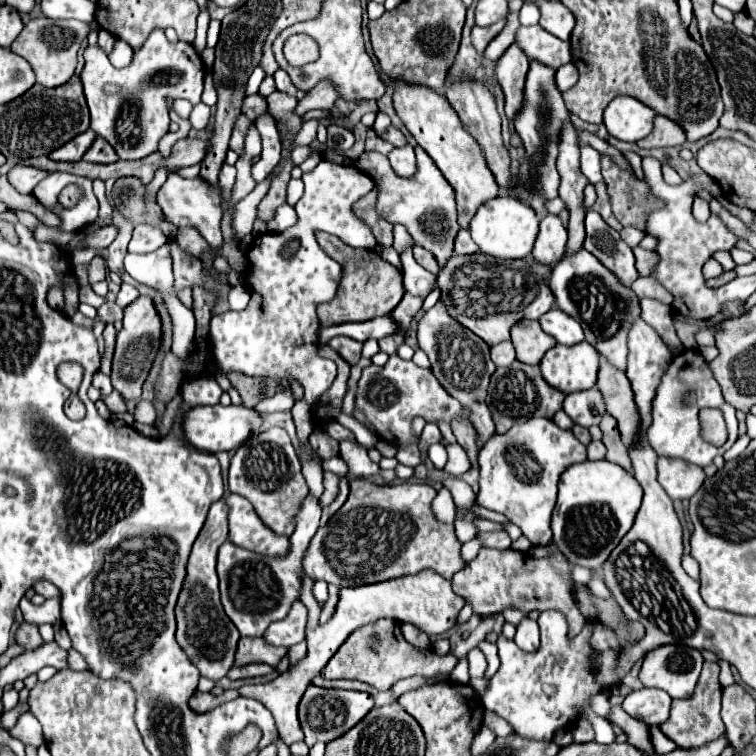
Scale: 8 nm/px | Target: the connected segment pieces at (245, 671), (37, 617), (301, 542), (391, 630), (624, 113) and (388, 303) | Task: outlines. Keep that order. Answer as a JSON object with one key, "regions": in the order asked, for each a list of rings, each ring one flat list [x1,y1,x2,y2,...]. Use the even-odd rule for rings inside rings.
{"regions":[[[246,664,246,666,234,666,228,678,238,680,238,678,250,678,250,676,264,676,270,672,274,672,274,668,268,664]],[[25,596,20,600,19,608,24,614,24,620,28,624,40,626,50,624,54,620,60,620,60,598,50,598,42,606,34,606]],[[308,496,302,504,302,510,296,518,296,530,290,536,290,554,286,556,258,556,250,550,238,548,232,542,224,542,218,552,218,578,220,578,220,594,226,616,234,622,240,636,260,638,266,628,282,620,292,602,298,600,302,590,302,558,308,550,310,540,314,538,320,524,320,506,318,500]],[[376,620,368,626,362,626,354,630,348,640,338,648,338,652,330,658,326,668,322,670,322,676,328,680,360,680,366,682,378,690,388,690,394,682,410,678,410,676,424,676,424,678,440,678,450,676,454,666,458,664,458,658,454,654,438,656,434,650,422,652,416,646,408,644,402,636,400,624,396,620],[372,640,378,640,378,646,370,646]],[[632,96,614,98,604,110,604,124,614,138,626,142,638,142,646,138,654,128,658,114]],[[322,232,322,236,316,236,322,240,322,248,326,252,334,254,334,260,342,264,342,302,326,302,317,306,318,316,322,326,336,326,344,322,366,322,378,316,390,314,398,302,404,296,404,284,402,284,402,272,386,262,378,252,374,250,360,250,360,248,348,248,342,240,336,236,330,236]]]}

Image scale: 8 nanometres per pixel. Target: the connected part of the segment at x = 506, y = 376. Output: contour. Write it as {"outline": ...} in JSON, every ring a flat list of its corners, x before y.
{"outline":[[514,360,508,368,496,368,488,386,488,396,486,396,486,404,492,412,492,420,496,424,498,434,504,434,514,424,526,422,536,416,552,418,554,412,562,408,562,400,564,400,564,394,560,394,560,390,544,382,538,366,530,366,520,360]]}

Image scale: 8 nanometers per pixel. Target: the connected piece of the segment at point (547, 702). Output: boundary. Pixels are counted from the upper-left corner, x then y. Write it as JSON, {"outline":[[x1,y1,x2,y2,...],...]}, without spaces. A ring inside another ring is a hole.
{"outline":[[546,610,540,614,542,644,536,652,520,650,514,640,498,636,500,670,490,678,488,692,482,702,488,710,502,716,514,730,514,734,526,740,552,740,558,730,572,728,578,720,590,722,600,744,614,742,614,730,610,722,598,716,590,708,590,698,600,690,620,682,618,666,620,656,630,648,622,642,618,632,600,620,588,620,584,630,568,640,566,618,558,610]]}

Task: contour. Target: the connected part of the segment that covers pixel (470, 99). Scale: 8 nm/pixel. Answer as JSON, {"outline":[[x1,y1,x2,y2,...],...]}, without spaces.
{"outline":[[460,82,460,84,446,84,446,90,444,90,444,96,448,98,448,102,452,104,452,108,458,112,464,128,476,138,476,142,480,144,484,156,486,156,486,162,488,162,488,168,492,170,496,182,502,186,502,188,510,188,510,172,508,172,508,166,510,166,510,156,508,156,508,150,506,146,502,144,502,136,500,136,500,116,496,112,496,102,494,102,494,96,480,84,480,82]]}

